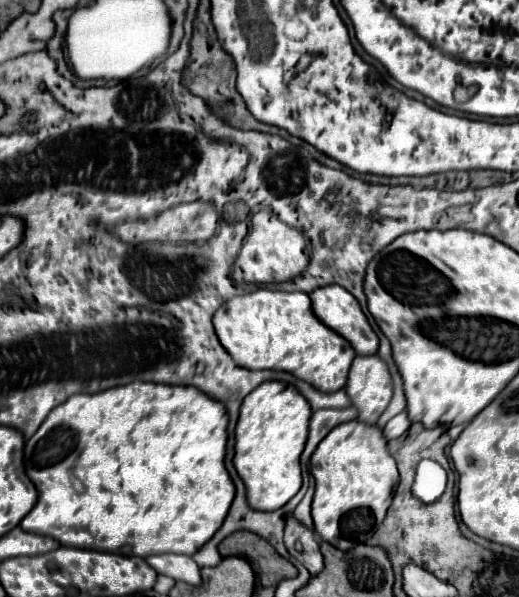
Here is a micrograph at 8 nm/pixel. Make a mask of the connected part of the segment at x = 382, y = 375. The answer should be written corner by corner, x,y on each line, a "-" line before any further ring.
376,354
356,356
344,390
360,414
358,420
376,424
378,416
386,410
392,398
392,378
388,366

